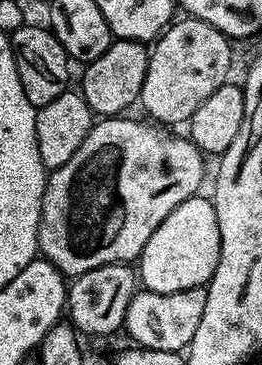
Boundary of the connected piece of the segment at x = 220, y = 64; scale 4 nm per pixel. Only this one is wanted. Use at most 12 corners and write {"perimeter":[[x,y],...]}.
{"perimeter":[[192,16],[152,43],[139,106],[188,123],[226,85],[230,39]]}

